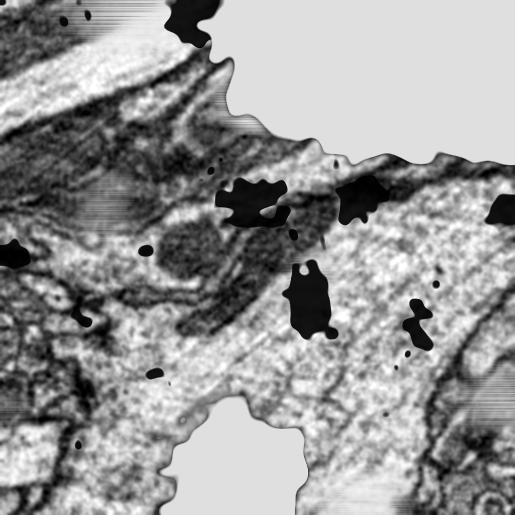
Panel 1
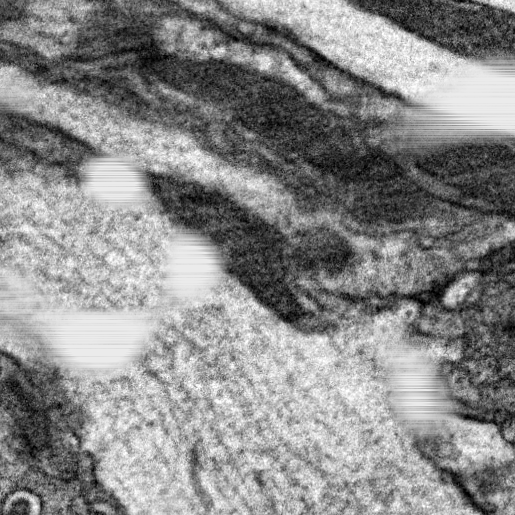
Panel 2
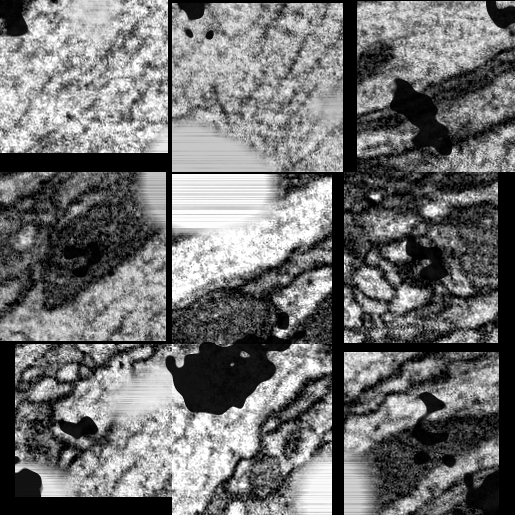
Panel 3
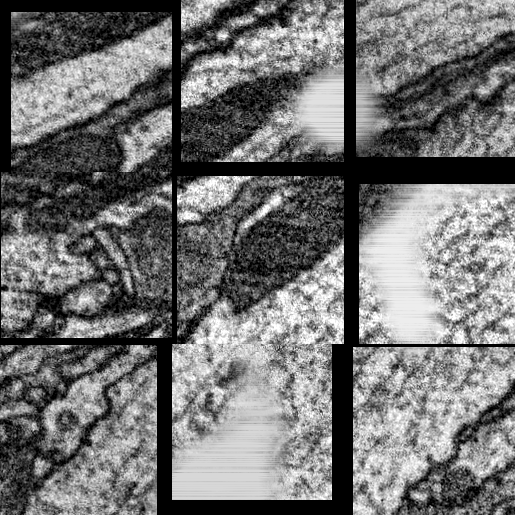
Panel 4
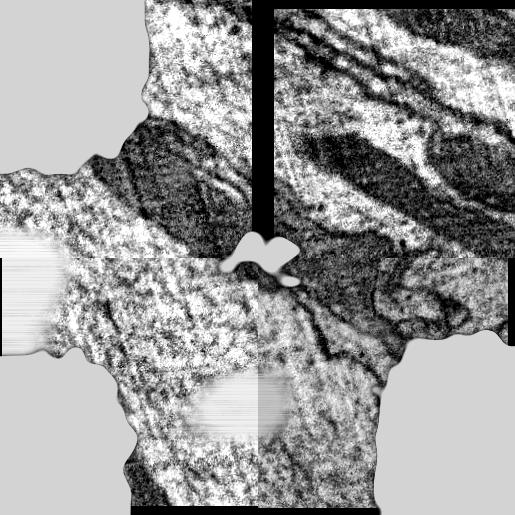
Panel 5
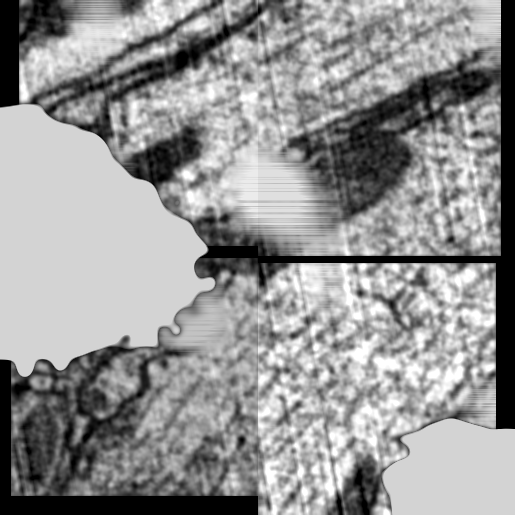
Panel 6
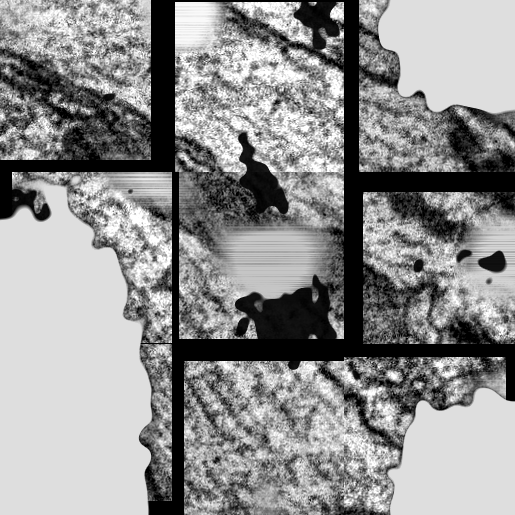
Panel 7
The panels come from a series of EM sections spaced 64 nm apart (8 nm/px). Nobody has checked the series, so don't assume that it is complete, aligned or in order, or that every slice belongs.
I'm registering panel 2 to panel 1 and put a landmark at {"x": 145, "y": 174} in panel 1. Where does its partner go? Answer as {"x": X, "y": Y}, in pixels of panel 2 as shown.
{"x": 369, "y": 174}

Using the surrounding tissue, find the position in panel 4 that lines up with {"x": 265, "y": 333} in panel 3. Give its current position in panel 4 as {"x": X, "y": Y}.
{"x": 115, "y": 171}

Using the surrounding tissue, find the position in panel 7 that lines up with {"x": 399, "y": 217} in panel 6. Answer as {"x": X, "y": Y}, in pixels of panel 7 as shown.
{"x": 112, "y": 218}

